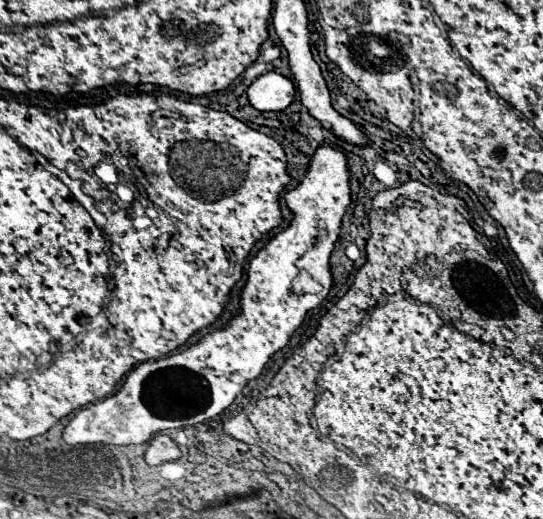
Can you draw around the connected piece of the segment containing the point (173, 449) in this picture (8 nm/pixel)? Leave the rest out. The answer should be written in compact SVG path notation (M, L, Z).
M157 434L151 442L149 442L149 448L145 452L145 462L149 466L159 466L163 462L169 462L169 460L177 460L181 458L181 450L177 448L177 444L165 436L165 434Z

